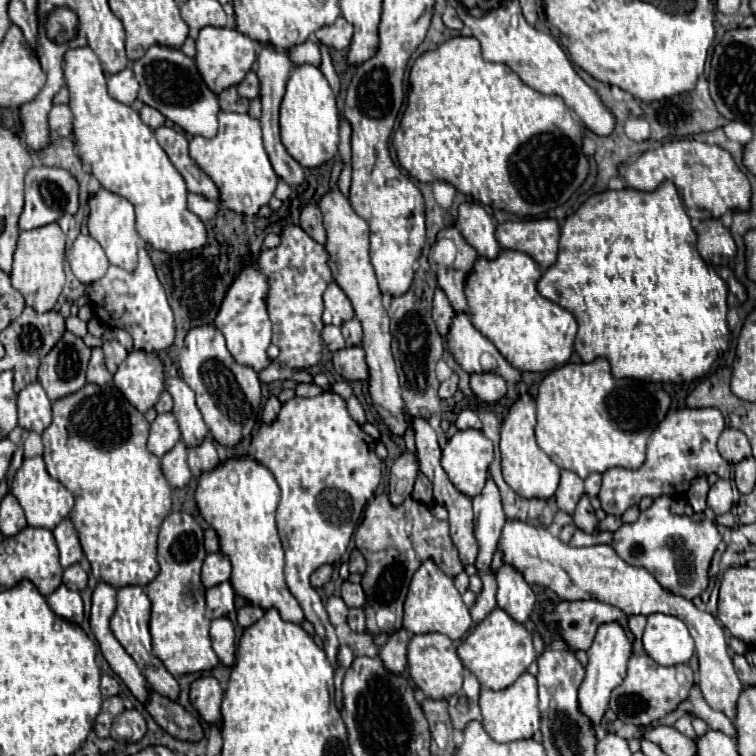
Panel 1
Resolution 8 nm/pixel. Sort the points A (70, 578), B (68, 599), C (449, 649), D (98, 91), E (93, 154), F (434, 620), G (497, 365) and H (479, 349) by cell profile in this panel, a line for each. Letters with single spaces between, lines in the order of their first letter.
A
B
C
D E
F
G H

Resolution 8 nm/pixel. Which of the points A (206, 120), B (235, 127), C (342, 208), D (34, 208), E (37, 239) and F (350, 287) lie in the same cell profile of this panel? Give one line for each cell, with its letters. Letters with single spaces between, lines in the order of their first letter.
A
B
C F
D
E

